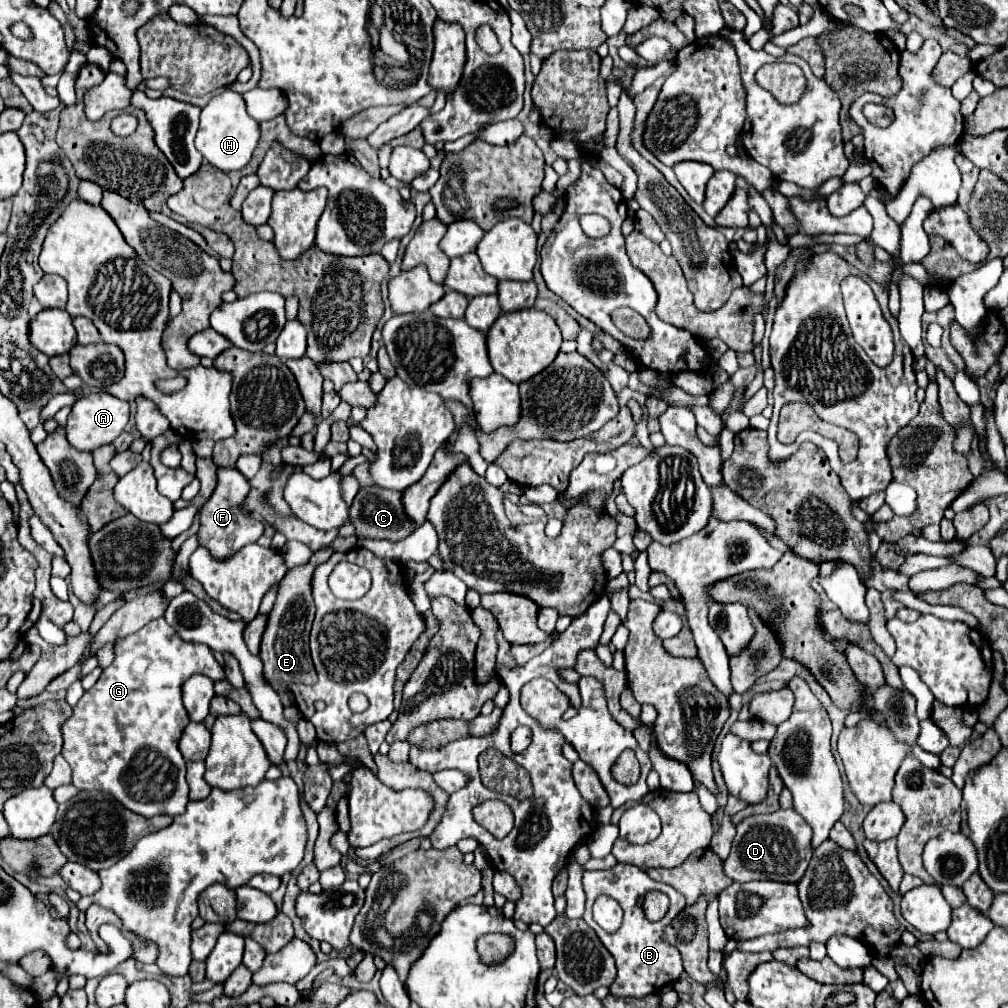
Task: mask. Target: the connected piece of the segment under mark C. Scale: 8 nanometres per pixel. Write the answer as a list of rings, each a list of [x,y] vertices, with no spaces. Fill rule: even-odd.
[[[374,485],[360,489],[350,509],[350,521],[356,527],[356,535],[370,539],[388,539],[388,541],[400,541],[408,537],[414,531],[414,523],[406,517],[400,499],[402,499],[400,491],[386,491],[384,487],[374,487]]]

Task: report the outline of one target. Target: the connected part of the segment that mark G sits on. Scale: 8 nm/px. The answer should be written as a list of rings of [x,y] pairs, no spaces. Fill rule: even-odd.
[[[164,617],[150,621],[136,633],[116,639],[114,653],[114,663],[102,671],[98,683],[78,701],[72,717],[62,725],[62,757],[72,767],[72,783],[80,791],[104,791],[144,817],[182,815],[188,805],[188,783],[186,761],[178,751],[178,739],[190,723],[182,703],[182,685],[194,673],[210,675],[214,681],[226,679],[224,669],[214,659],[210,647],[182,641]]]

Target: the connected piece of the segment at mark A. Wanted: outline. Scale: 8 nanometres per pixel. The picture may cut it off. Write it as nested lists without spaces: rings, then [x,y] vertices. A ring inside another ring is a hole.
[[[92,393],[92,395],[84,395],[80,397],[70,415],[68,415],[68,423],[66,423],[66,433],[68,433],[68,441],[72,447],[80,449],[80,451],[94,451],[98,447],[110,445],[126,427],[130,417],[130,405],[114,395],[108,393]]]

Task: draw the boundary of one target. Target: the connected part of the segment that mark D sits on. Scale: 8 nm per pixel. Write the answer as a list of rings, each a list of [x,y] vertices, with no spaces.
[[[780,809],[770,815],[752,815],[736,825],[736,837],[732,841],[730,857],[724,861],[724,871],[734,881],[792,881],[798,883],[810,861],[810,825],[794,811]]]

